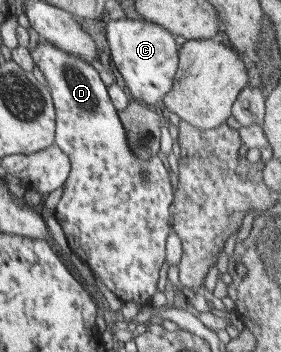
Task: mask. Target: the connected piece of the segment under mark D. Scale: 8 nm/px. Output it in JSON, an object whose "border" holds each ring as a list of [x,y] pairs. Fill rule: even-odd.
{"border":[[[40,40],[30,53],[31,63],[42,71],[55,105],[55,143],[71,161],[71,172],[63,183],[62,196],[56,207],[55,218],[65,233],[68,250],[89,265],[94,277],[100,278],[106,287],[120,300],[136,303],[151,301],[156,293],[158,273],[165,262],[166,242],[172,230],[168,223],[173,191],[165,160],[159,156],[139,159],[128,147],[124,126],[114,108],[108,90],[98,71],[71,57],[47,40]]]}

